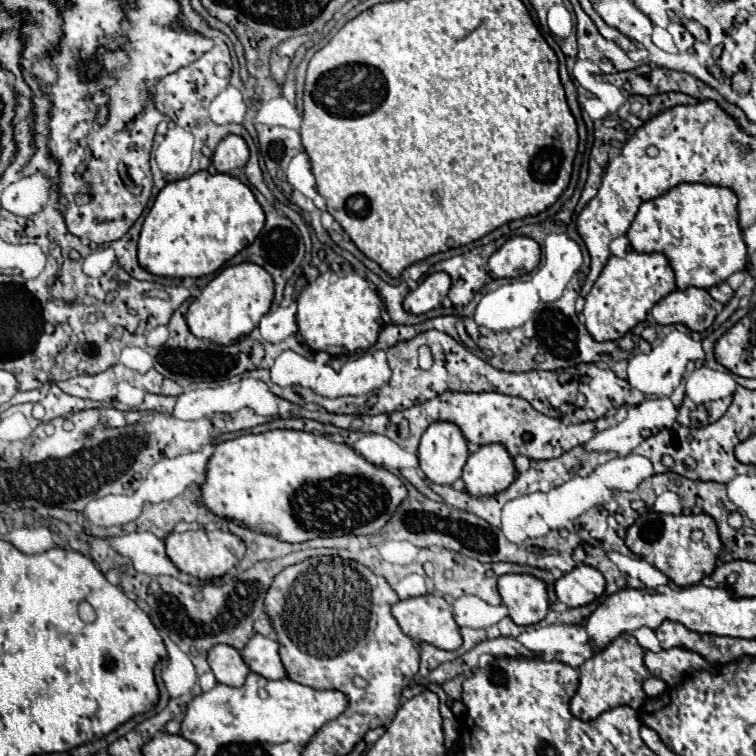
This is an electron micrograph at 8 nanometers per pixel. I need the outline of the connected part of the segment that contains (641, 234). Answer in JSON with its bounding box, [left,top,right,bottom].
[626,183,748,291]

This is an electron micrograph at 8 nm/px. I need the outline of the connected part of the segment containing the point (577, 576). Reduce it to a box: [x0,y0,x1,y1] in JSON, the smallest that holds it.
[554,565,606,607]

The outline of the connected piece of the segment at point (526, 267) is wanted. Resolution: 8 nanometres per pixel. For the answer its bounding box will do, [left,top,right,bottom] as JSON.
[488,237,540,279]

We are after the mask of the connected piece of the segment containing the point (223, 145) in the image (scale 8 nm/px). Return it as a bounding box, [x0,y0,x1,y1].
[212,135,248,173]

